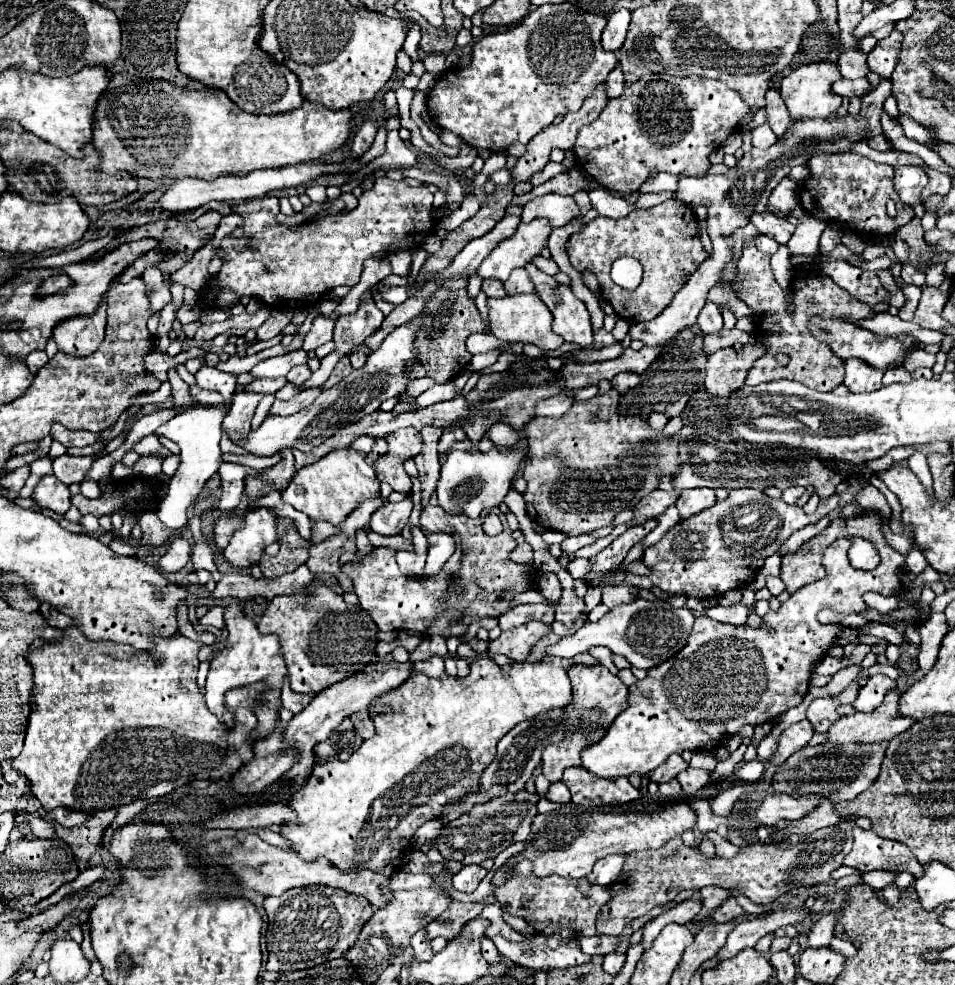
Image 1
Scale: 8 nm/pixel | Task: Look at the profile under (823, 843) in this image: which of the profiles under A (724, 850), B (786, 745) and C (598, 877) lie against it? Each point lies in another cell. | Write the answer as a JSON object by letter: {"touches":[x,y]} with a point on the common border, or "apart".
{"A":{"touches":[729,859]},"B":"apart","C":{"touches":[622,869]}}

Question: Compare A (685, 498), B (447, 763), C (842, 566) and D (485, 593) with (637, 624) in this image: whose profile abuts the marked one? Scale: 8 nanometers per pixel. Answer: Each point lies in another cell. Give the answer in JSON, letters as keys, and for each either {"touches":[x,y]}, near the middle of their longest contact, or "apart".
{"A":"apart","B":{"touches":[565,658]},"C":{"touches":[680,648]},"D":"apart"}

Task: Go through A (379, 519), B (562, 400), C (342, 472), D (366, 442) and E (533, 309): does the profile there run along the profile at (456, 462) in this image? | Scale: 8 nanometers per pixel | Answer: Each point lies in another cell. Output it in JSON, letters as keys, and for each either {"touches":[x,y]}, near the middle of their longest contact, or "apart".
{"A":"apart","B":"apart","C":"apart","D":"apart","E":"apart"}

